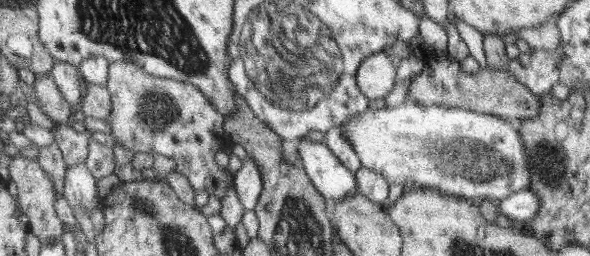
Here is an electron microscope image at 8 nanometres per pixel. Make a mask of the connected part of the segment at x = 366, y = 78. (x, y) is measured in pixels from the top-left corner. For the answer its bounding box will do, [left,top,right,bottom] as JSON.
[357,52,399,100]

